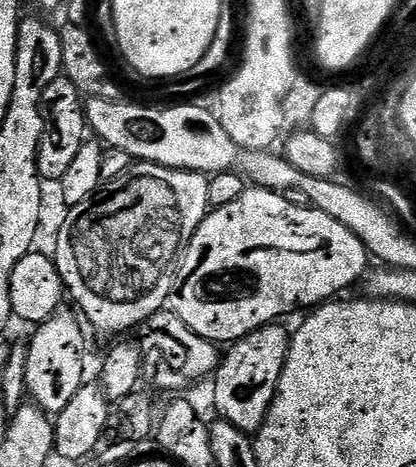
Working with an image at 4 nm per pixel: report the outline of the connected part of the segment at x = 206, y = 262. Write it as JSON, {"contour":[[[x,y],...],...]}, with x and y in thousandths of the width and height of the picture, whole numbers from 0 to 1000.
{"contour":[[[608,396],[591,405],[572,426],[555,430],[555,439],[510,445],[478,482],[478,490],[464,501],[464,512],[454,518],[454,527],[445,531],[430,557],[425,600],[416,606],[411,664],[416,672],[433,679],[440,696],[450,696],[450,704],[459,704],[478,722],[524,739],[558,739],[647,692],[683,685],[683,675],[700,672],[712,657],[752,662],[769,651],[808,642],[817,634],[810,632],[817,623],[829,623],[837,615],[853,612],[856,606],[861,612],[875,600],[877,585],[889,578],[889,572],[892,548],[887,535],[877,531],[873,516],[863,516],[863,507],[853,507],[853,499],[844,499],[844,490],[834,490],[834,482],[815,482],[815,473],[805,473],[805,465],[762,450],[750,439],[721,443],[700,437],[673,409],[644,409],[637,400]]]}

